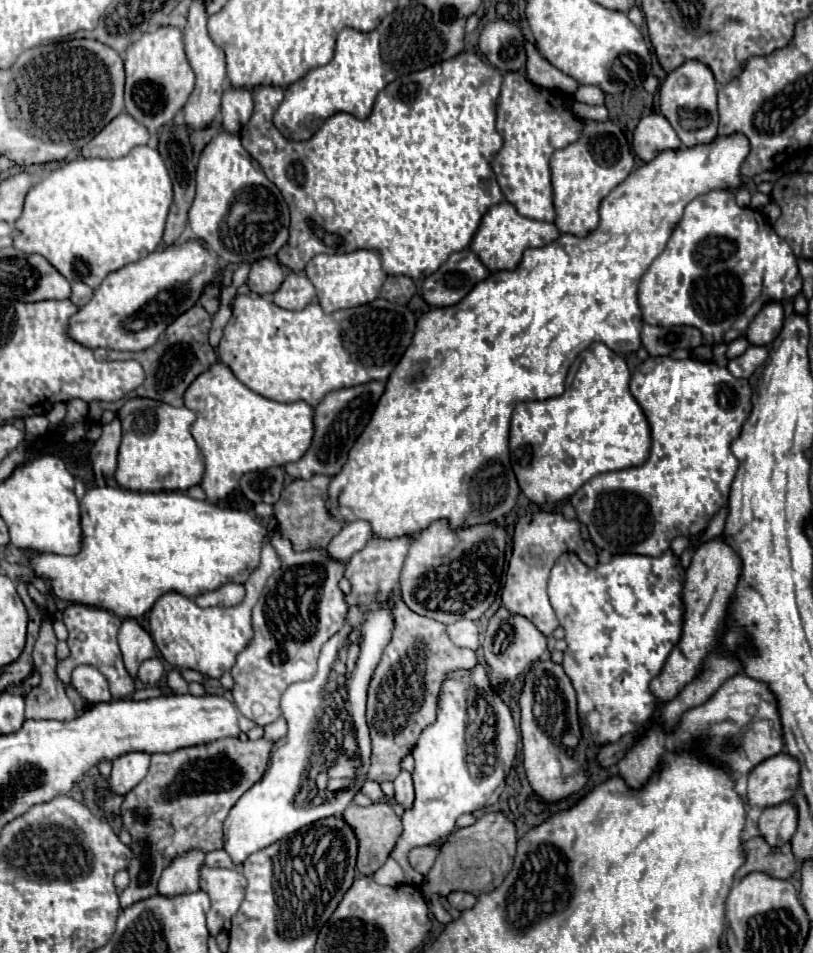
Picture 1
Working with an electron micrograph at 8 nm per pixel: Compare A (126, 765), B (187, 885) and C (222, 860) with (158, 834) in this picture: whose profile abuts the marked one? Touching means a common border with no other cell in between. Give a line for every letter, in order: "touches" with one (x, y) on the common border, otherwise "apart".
A: touches (143, 776)
B: touches (171, 861)
C: touches (213, 850)

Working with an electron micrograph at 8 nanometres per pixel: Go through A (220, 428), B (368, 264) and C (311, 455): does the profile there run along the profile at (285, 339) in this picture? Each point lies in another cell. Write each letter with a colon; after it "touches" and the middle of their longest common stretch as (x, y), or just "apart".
A: touches (259, 393)
B: touches (343, 308)
C: touches (347, 387)

